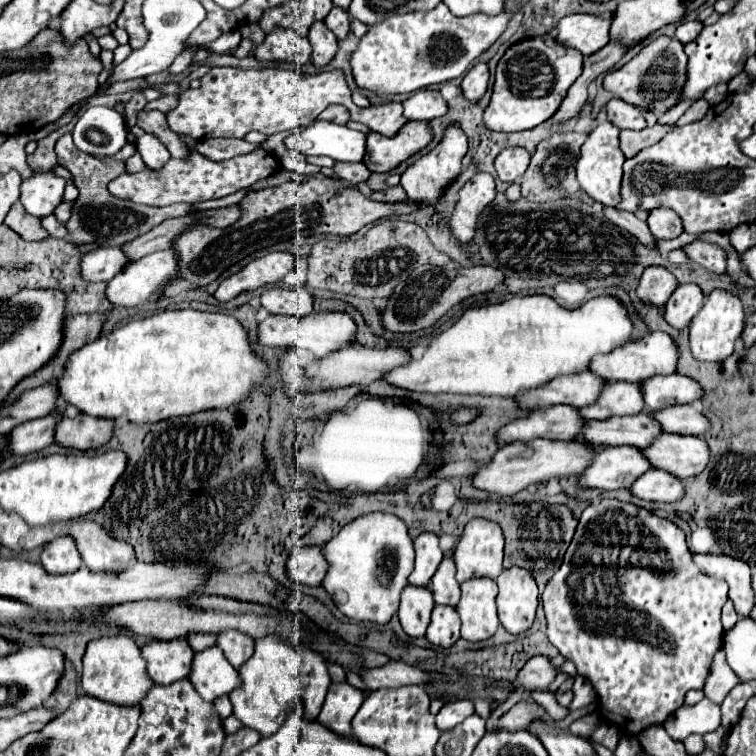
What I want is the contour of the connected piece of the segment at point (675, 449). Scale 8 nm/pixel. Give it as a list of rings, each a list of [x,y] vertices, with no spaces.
[[[661,434],[643,454],[647,454],[653,468],[667,470],[677,478],[697,476],[709,462],[705,438],[685,434]]]

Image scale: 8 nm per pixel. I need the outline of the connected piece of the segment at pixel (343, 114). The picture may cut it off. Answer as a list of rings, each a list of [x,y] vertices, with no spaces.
[[[331,104],[319,114],[319,118],[333,120],[333,122],[339,122],[339,124],[347,124],[349,122],[349,110],[341,104]]]

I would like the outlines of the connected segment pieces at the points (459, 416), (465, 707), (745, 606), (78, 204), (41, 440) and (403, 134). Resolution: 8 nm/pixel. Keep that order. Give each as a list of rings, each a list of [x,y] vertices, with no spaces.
[[[459,408],[455,414],[453,414],[453,420],[455,420],[455,424],[465,424],[465,422],[469,422],[469,420],[473,420],[475,416],[477,416],[477,408]]]
[[[457,700],[457,702],[445,702],[441,712],[437,714],[437,728],[439,730],[451,730],[457,724],[461,724],[467,716],[475,712],[475,706],[471,700]]]
[[[695,554],[695,564],[703,574],[723,578],[729,584],[729,598],[741,616],[749,616],[755,608],[755,594],[751,588],[751,566],[743,558],[727,554]]]
[[[65,134],[57,140],[55,152],[57,152],[59,164],[71,172],[71,180],[79,190],[79,198],[73,204],[71,218],[65,224],[69,240],[75,246],[83,246],[83,244],[123,246],[123,244],[147,234],[147,230],[153,230],[163,220],[177,218],[177,216],[191,212],[191,206],[183,206],[183,204],[165,206],[165,208],[151,208],[151,206],[141,206],[141,204],[133,204],[131,200],[121,200],[117,196],[111,196],[111,192],[107,190],[107,184],[113,178],[125,174],[125,160],[111,160],[111,158],[99,160],[95,156],[83,154],[81,150],[77,150],[73,146],[71,134]]]
[[[55,412],[31,422],[23,422],[9,432],[9,450],[13,454],[29,454],[53,444],[57,424],[63,420],[63,416],[63,412]]]
[[[417,120],[405,122],[405,126],[393,138],[379,132],[369,132],[365,166],[371,172],[389,172],[415,152],[423,150],[431,138],[433,134],[429,130],[429,124]]]

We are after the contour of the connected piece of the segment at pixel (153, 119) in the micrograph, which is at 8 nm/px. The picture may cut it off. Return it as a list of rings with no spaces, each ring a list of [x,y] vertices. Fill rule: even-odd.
[[[141,110],[137,114],[137,126],[141,126],[149,134],[155,134],[167,146],[167,150],[171,152],[173,158],[183,158],[183,154],[187,154],[189,146],[183,144],[179,140],[179,136],[167,126],[167,118],[165,118],[163,112],[159,112],[159,110],[151,110],[151,112]]]

